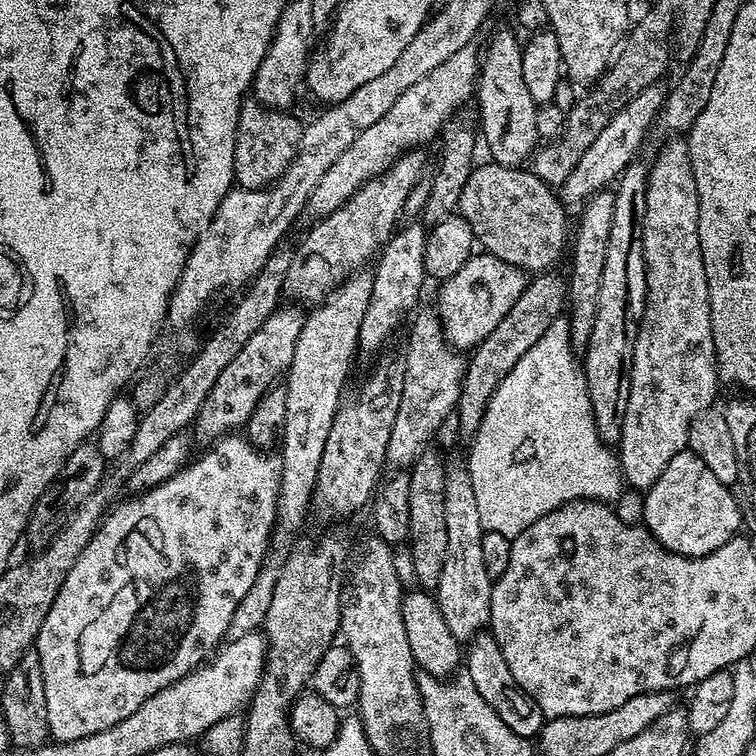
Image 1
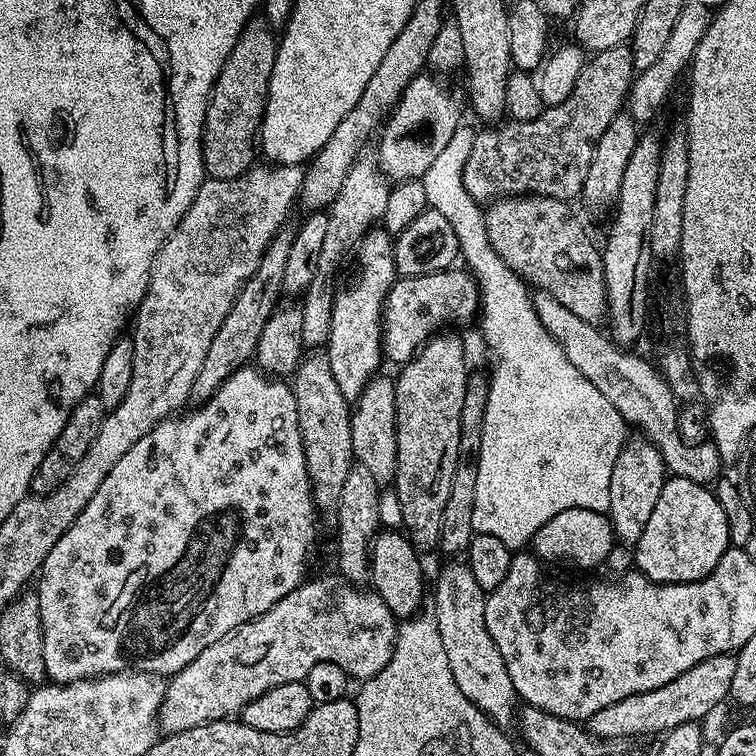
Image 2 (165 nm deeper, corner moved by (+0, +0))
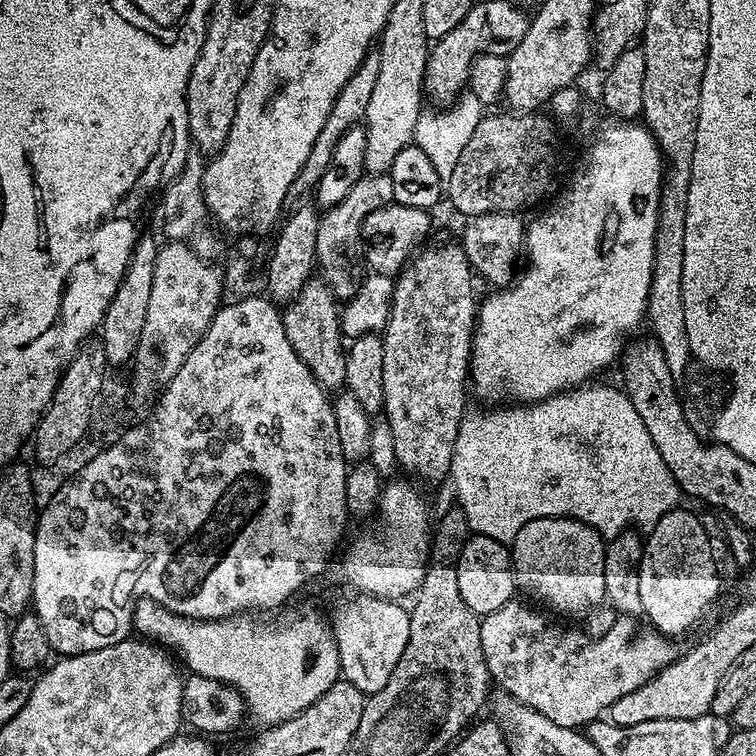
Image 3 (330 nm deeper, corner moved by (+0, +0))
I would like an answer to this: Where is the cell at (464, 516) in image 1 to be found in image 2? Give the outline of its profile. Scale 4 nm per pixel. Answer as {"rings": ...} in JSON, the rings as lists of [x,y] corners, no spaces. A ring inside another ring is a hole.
{"rings":[[[448,562],[436,580],[434,615],[450,662],[450,674],[454,674],[458,690],[462,690],[462,694],[466,694],[466,698],[470,698],[470,702],[481,708],[494,723],[508,726],[511,720],[513,723],[518,697],[514,682],[510,682],[510,670],[506,670],[506,662],[502,662],[502,654],[498,654],[498,646],[494,638],[490,638],[490,630],[486,630],[485,595],[478,582],[474,582],[474,574],[470,574],[467,563]]]}

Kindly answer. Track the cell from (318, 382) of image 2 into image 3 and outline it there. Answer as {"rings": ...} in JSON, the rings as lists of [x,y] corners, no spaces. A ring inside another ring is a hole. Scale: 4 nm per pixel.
{"rings":[[[324,278],[308,280],[282,312],[290,346],[294,346],[298,358],[306,362],[310,374],[314,374],[314,378],[328,390],[339,389],[346,378],[348,353],[345,337],[340,331],[340,314],[337,298]]]}

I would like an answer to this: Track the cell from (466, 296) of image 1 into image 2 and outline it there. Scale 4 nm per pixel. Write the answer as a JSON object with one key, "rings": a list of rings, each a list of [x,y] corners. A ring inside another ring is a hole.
{"rings":[[[453,266],[447,272],[425,276],[401,276],[384,302],[383,359],[393,360],[396,366],[405,365],[445,326],[464,324],[479,311],[480,286],[463,267]]]}

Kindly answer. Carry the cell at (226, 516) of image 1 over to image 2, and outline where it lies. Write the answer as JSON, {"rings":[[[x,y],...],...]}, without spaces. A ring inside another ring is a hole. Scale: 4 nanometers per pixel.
{"rings":[[[245,366],[230,374],[230,378],[218,386],[216,393],[205,404],[191,410],[193,412],[189,416],[169,416],[154,426],[146,438],[138,438],[138,442],[134,442],[134,446],[122,454],[122,459],[114,465],[114,470],[102,478],[102,486],[98,486],[94,498],[86,502],[86,510],[74,518],[70,530],[66,530],[66,534],[54,542],[54,550],[46,554],[44,567],[38,573],[38,595],[46,677],[51,683],[74,683],[129,670],[159,673],[165,678],[171,678],[190,666],[190,662],[194,662],[194,658],[198,658],[206,646],[214,646],[218,638],[226,638],[226,634],[235,628],[269,612],[305,579],[304,563],[308,560],[308,547],[316,540],[318,509],[312,501],[312,483],[306,470],[306,454],[298,426],[298,406],[291,383],[273,378],[255,366]]]}

